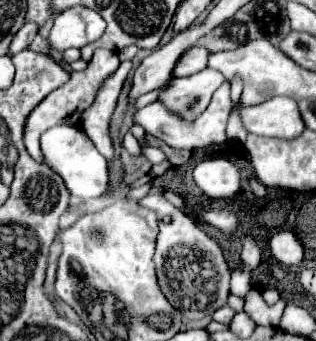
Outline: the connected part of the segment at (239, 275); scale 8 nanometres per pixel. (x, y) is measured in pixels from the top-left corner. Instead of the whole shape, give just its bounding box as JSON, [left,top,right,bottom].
[230,268,250,296]

